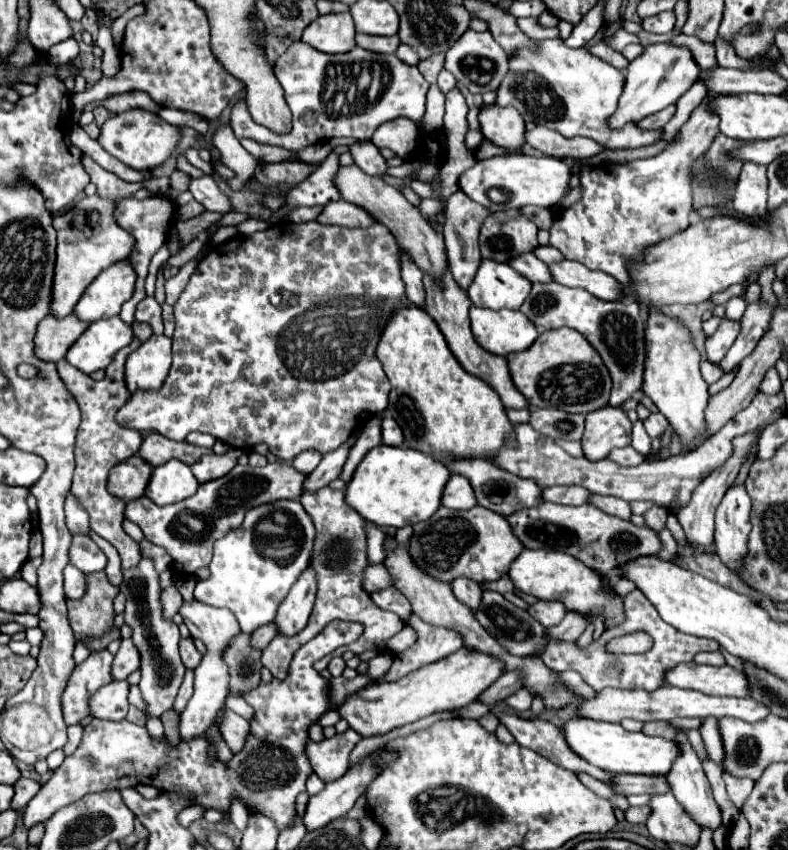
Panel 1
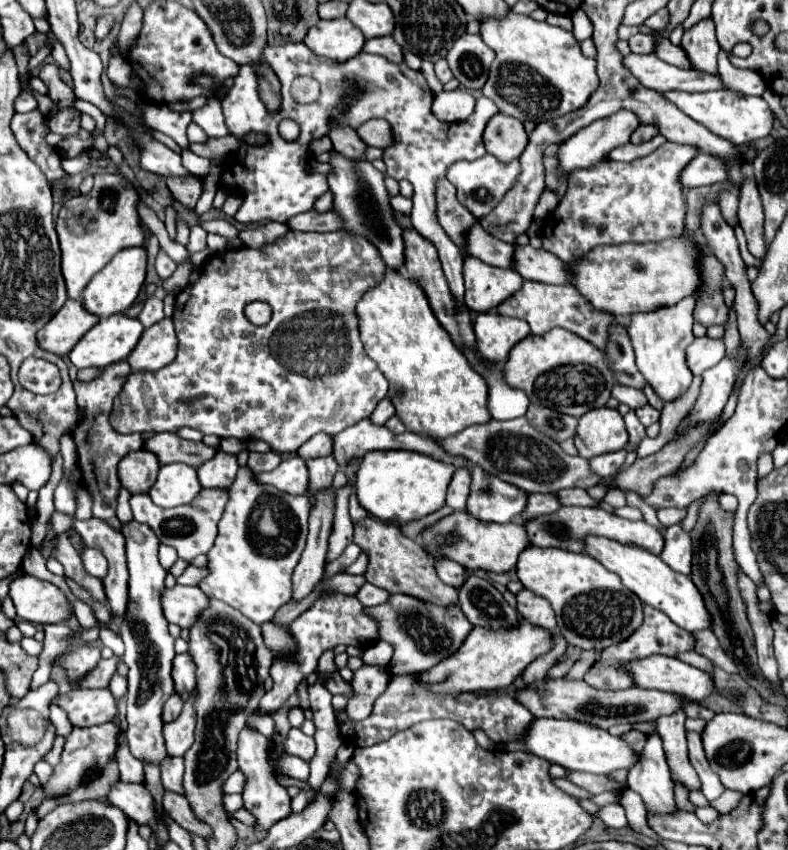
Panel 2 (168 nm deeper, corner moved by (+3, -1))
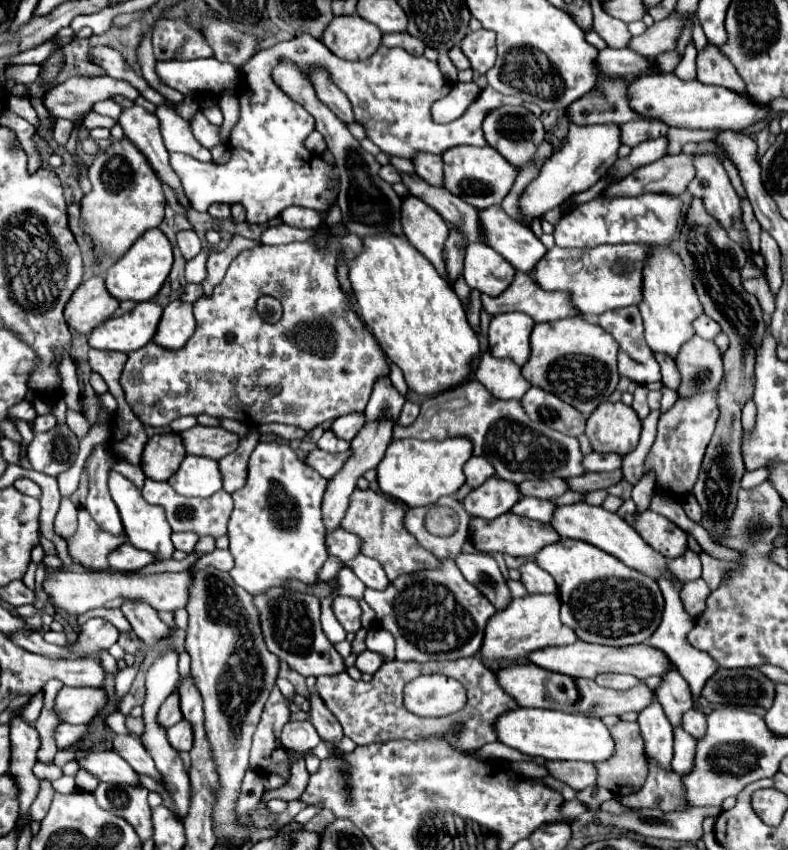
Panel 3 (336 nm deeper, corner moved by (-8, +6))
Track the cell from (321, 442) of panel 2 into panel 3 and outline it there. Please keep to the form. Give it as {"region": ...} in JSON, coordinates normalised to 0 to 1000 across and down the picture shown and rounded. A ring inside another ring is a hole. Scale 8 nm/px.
{"region":[[[445,486],[445,488],[435,488],[435,491],[425,493],[425,498],[423,498],[420,505],[433,516],[445,519],[461,500],[463,500],[463,486]]]}

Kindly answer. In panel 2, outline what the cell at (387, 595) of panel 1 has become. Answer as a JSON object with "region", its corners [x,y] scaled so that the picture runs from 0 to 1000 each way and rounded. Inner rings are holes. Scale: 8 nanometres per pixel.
{"region":[[[464,685],[464,687],[457,692],[457,696],[454,696],[454,706],[457,706],[462,713],[467,713],[467,715],[482,713],[482,711],[492,708],[492,704],[495,704],[495,699],[492,699],[490,694],[482,694],[482,692],[472,689],[470,685]]]}

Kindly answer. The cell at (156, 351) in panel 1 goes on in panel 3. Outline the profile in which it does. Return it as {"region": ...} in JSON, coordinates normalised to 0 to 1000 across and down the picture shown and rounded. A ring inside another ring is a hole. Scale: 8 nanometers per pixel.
{"region":[[[222,352],[209,361],[194,401],[212,411],[230,411],[245,394],[245,389],[247,389],[245,356],[232,356],[230,352]]]}

